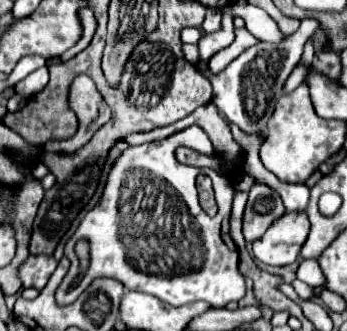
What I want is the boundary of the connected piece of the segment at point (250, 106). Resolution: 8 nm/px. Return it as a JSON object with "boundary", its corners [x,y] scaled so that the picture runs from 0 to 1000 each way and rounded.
{"boundary":[[[879,57],[867,63],[867,82],[821,112],[810,130],[746,130],[695,160],[671,190],[660,190],[643,215],[608,221],[591,196],[579,202],[579,227],[602,239],[614,263],[614,311],[631,323],[631,335],[666,366],[683,372],[683,384],[706,402],[735,402],[769,384],[775,353],[793,335],[793,317],[816,281],[821,245],[862,190],[873,166],[873,136],[885,112],[914,88],[914,63]]]}

